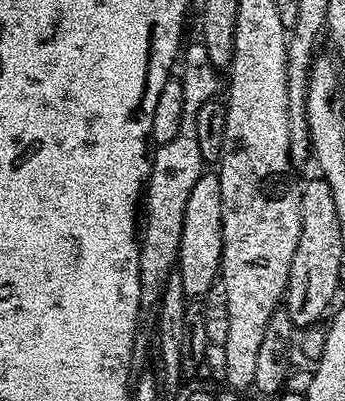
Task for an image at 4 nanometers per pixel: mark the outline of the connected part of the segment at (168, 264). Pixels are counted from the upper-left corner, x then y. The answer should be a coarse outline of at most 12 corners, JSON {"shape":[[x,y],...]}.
{"shape":[[202,40],[181,57],[180,131],[152,154],[139,241],[140,309],[176,270],[188,194],[204,174],[197,115],[218,96]]}

